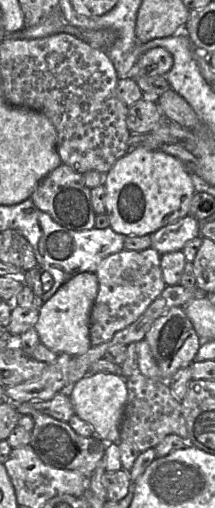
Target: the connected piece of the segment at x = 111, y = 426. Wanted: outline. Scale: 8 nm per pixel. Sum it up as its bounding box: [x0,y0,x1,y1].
[68,373,128,444]

